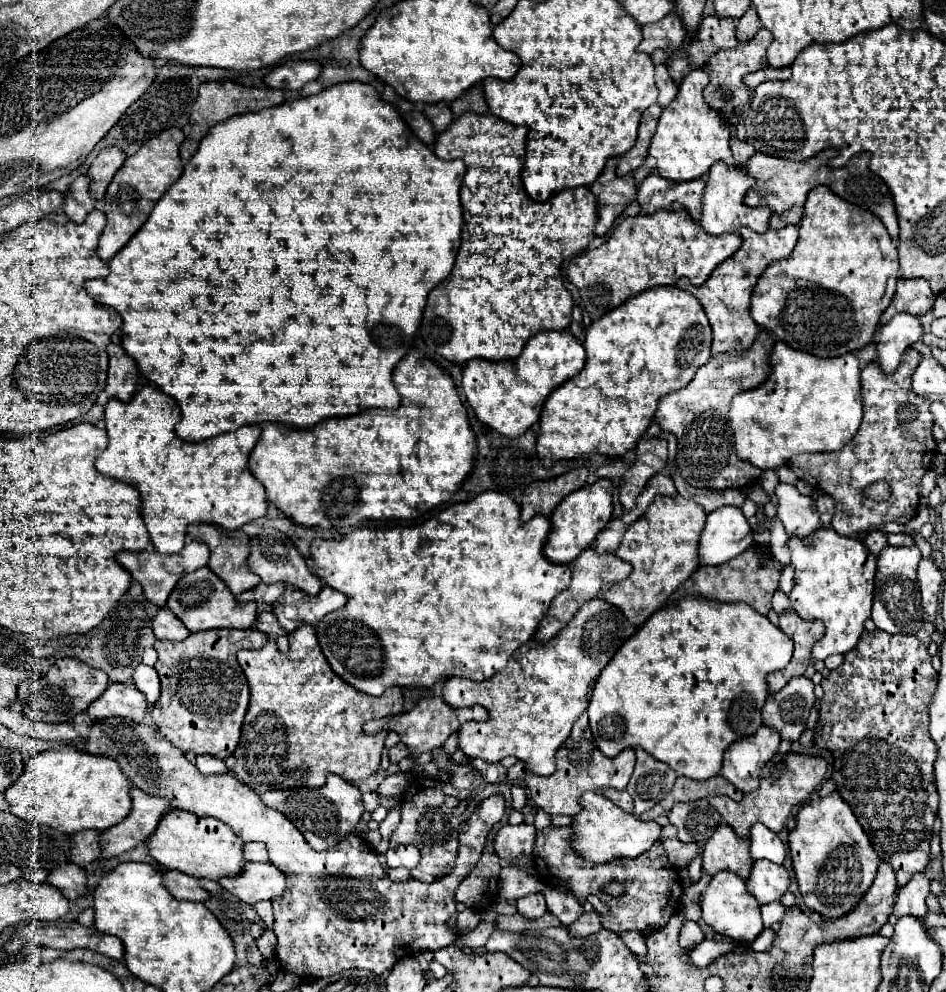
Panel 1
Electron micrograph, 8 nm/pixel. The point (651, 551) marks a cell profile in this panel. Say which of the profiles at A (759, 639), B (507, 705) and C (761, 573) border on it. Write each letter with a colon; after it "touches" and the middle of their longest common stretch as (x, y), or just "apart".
A: touches (652, 614)
B: touches (619, 610)
C: touches (684, 582)

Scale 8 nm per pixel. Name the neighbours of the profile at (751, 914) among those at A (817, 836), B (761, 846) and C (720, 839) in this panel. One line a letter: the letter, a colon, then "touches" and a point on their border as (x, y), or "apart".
A: apart
B: apart
C: touches (731, 872)

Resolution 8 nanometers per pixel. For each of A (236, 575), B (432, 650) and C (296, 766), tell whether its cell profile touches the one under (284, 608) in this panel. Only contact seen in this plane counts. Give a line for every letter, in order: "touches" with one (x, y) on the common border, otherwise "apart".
A: apart
B: touches (338, 608)
C: touches (302, 624)

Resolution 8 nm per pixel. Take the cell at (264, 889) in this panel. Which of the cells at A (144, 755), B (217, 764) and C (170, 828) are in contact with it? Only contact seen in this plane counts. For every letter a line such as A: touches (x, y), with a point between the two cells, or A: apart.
A: touches (285, 879)
B: apart
C: touches (235, 875)

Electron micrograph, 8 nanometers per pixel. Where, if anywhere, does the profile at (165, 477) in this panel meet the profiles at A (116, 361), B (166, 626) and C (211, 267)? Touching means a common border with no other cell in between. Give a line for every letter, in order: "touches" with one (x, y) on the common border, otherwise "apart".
A: touches (122, 400)
B: apart
C: touches (180, 420)

